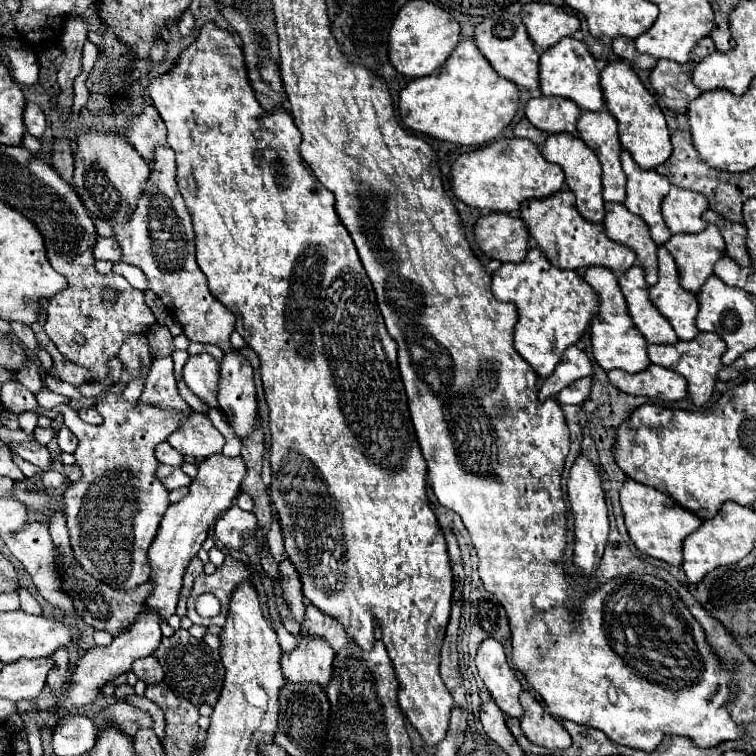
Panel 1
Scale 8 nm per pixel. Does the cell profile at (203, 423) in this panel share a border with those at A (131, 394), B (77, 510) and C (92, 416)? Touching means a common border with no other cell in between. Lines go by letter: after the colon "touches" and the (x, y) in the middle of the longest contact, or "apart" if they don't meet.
A: apart
B: touches (176, 429)
C: apart

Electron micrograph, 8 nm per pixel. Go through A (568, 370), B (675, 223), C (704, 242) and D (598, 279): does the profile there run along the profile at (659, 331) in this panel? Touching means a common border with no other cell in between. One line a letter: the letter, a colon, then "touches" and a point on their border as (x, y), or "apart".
A: apart
B: apart
C: apart
D: touches (628, 311)

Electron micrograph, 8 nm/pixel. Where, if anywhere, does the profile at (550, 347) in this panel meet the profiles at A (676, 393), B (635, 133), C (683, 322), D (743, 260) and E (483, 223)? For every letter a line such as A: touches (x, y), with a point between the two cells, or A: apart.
A: apart
B: apart
C: apart
D: apart
E: touches (517, 262)

